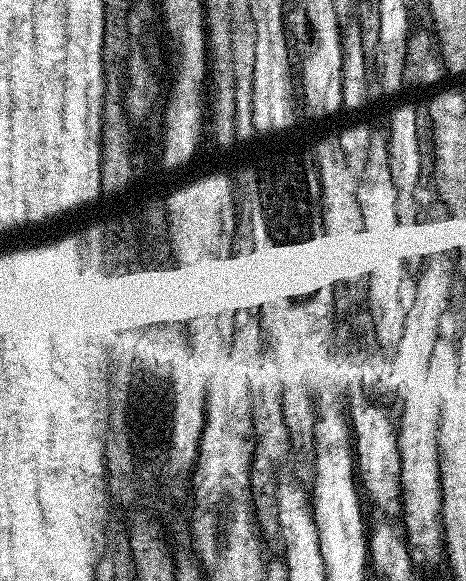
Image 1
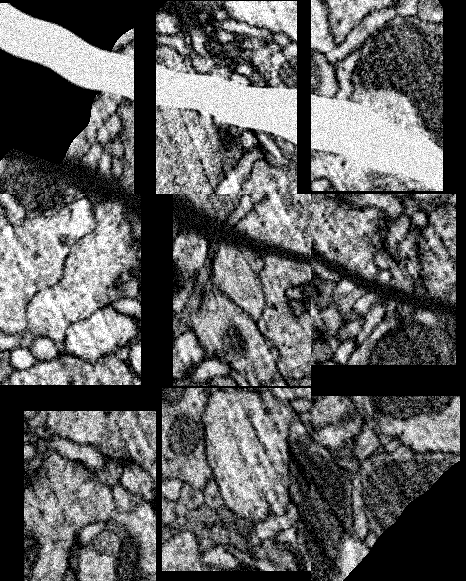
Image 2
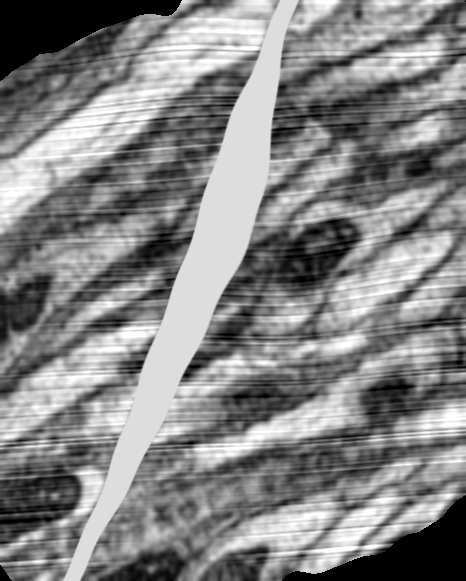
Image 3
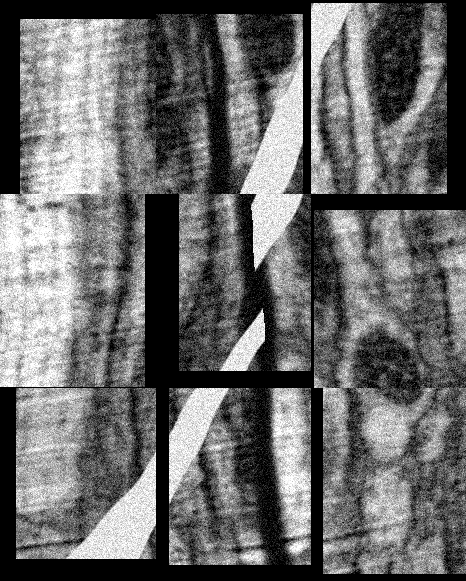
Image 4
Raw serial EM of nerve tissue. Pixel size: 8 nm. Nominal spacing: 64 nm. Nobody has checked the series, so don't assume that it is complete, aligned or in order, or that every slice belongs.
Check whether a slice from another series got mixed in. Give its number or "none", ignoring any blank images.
2

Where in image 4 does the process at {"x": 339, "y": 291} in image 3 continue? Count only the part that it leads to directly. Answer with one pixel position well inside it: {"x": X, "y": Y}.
{"x": 283, "y": 431}

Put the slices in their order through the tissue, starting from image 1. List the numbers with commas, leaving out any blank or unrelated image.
1, 4, 3

